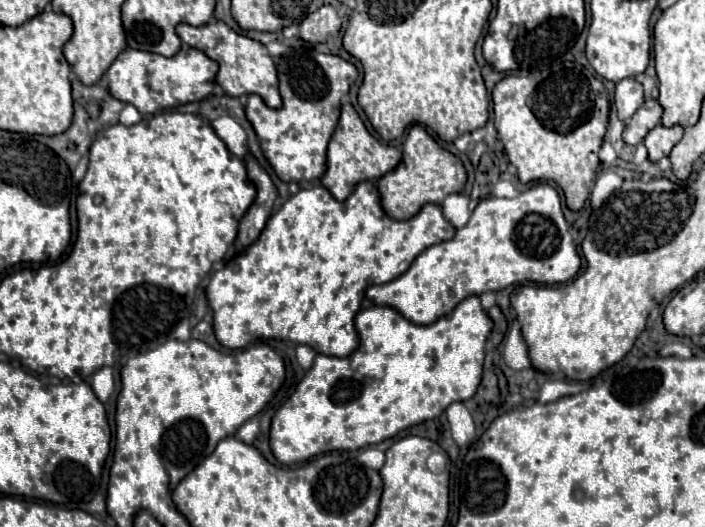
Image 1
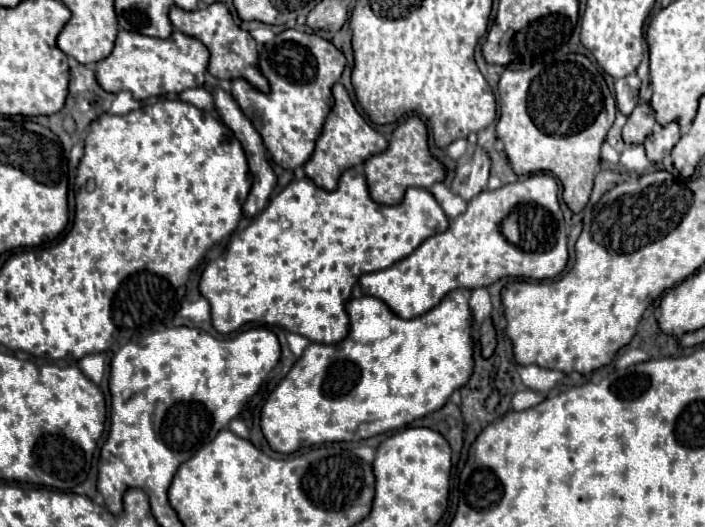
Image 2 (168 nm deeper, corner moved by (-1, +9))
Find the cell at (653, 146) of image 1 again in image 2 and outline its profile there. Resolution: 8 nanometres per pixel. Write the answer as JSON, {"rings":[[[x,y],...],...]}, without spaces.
{"rings":[[[673,121],[669,125],[657,125],[655,131],[651,135],[647,135],[645,139],[645,151],[647,151],[647,159],[653,163],[661,163],[665,155],[671,153],[671,149],[675,147],[675,143],[679,141],[679,125]]]}

